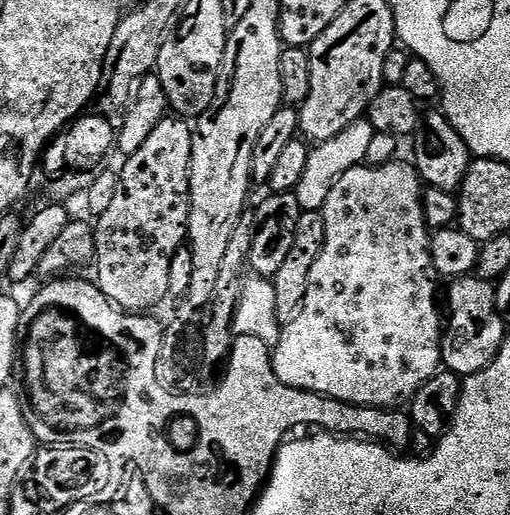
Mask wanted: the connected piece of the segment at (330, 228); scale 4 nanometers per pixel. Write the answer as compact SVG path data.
M392 161L390 163L381 163L378 165L360 165L349 169L343 174L340 179L335 182L335 187L329 193L327 198L327 205L325 208L325 240L323 243L323 251L319 254L319 260L315 262L315 268L311 271L311 284L307 287L307 296L303 302L302 309L299 310L299 314L294 319L290 320L282 328L281 334L277 340L277 346L273 351L273 358L275 360L275 372L279 380L285 385L290 387L296 387L302 391L312 391L318 395L327 395L331 399L336 399L342 403L355 403L358 407L390 407L392 409L398 408L400 405L410 404L411 400L414 399L415 395L418 394L419 390L431 380L434 375L439 374L441 368L445 363L445 335L443 339L443 323L439 320L439 307L435 304L435 279L436 276L433 274L433 266L431 261L431 246L433 231L427 222L427 213L424 207L425 200L425 184L416 168L411 167L407 163L399 163L400 161Z

